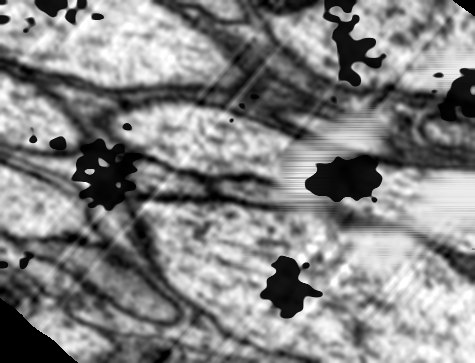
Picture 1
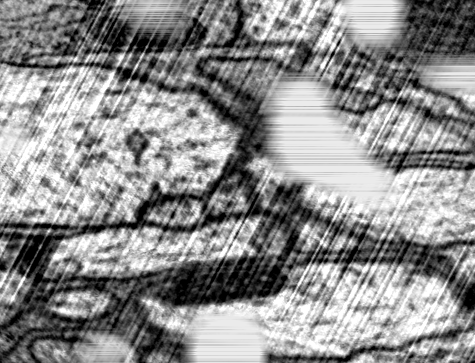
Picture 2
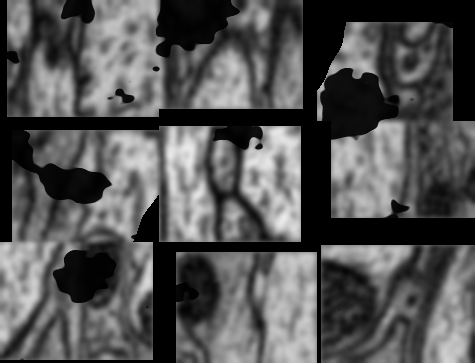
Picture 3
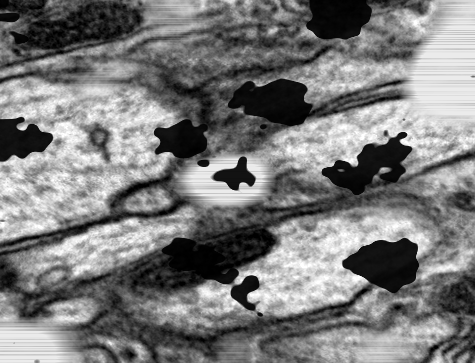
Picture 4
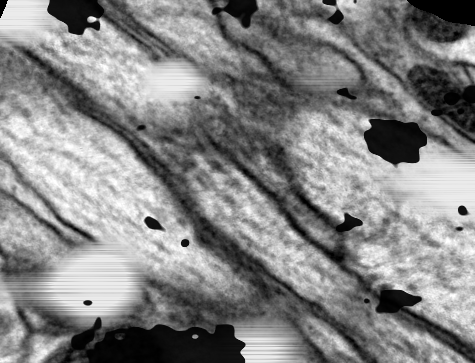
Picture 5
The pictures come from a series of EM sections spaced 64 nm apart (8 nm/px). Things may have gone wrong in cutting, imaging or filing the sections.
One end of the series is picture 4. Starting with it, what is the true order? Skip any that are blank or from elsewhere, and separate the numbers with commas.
4, 2, 3, 5, 1

